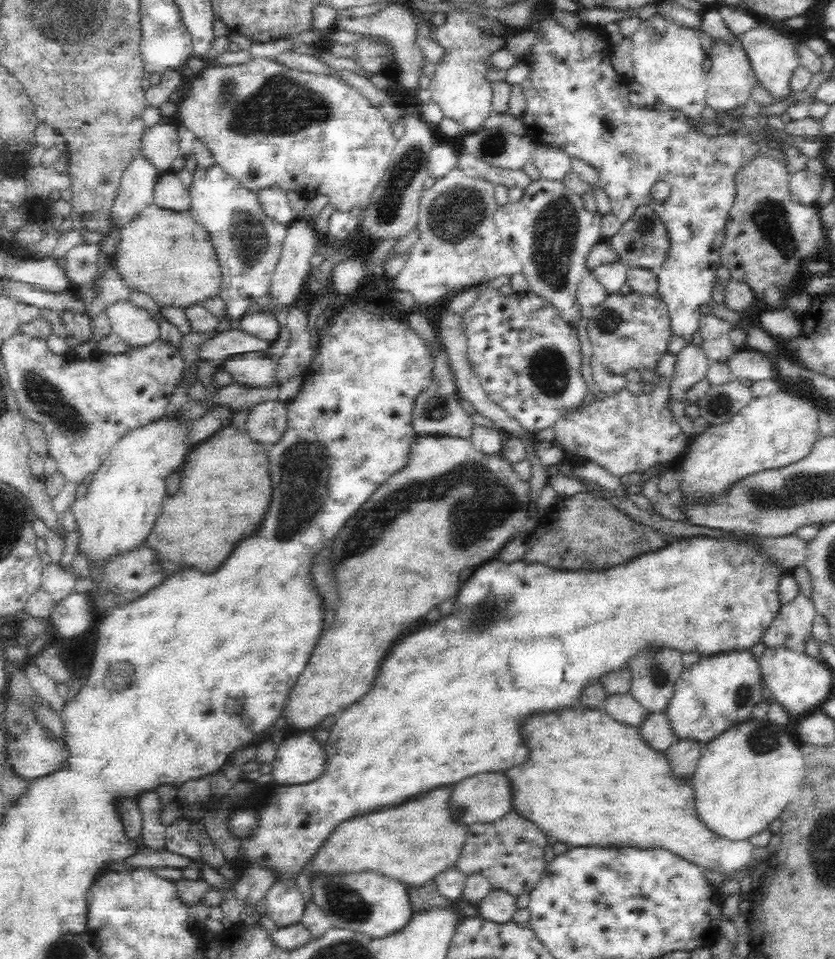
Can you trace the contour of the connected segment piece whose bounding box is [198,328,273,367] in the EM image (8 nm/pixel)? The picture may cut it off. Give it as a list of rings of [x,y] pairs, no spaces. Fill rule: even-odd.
[[[240,328],[229,329],[213,334],[206,342],[202,342],[198,360],[212,362],[212,364],[220,367],[228,357],[266,351],[272,343],[273,341],[262,340]]]

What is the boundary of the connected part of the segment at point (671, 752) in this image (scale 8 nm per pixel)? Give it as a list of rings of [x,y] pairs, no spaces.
[[[679,739],[679,742],[672,744],[665,752],[672,773],[682,781],[690,780],[698,766],[703,748],[699,742],[692,742],[688,739]]]

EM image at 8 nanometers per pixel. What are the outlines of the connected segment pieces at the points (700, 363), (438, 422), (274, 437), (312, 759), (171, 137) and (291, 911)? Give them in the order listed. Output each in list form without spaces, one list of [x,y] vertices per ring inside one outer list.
[[[688,343],[678,354],[670,394],[676,400],[685,402],[685,394],[700,382],[706,374],[709,360],[702,345]]]
[[[440,342],[439,352],[434,358],[434,370],[432,370],[432,380],[428,388],[414,400],[414,410],[412,412],[412,427],[419,436],[422,435],[442,435],[460,438],[469,438],[472,432],[474,421],[460,405],[460,398],[454,382],[453,372],[449,364],[445,346]]]
[[[262,401],[250,408],[244,429],[253,441],[273,445],[282,438],[288,420],[287,402]]]
[[[312,732],[283,739],[272,762],[272,782],[290,787],[314,780],[324,771],[324,753],[324,744]]]
[[[158,123],[146,128],[139,152],[158,172],[168,172],[180,155],[179,126]]]
[[[276,880],[263,898],[265,914],[278,927],[287,927],[300,922],[305,902],[294,880]]]

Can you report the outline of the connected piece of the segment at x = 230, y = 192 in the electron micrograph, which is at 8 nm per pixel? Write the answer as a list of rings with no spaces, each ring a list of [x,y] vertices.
[[[218,165],[203,169],[197,167],[189,186],[189,213],[206,228],[218,262],[222,284],[218,295],[225,304],[225,314],[230,320],[240,320],[246,310],[264,294],[268,294],[272,276],[283,249],[288,225],[274,222],[262,208],[256,189],[243,187]]]

